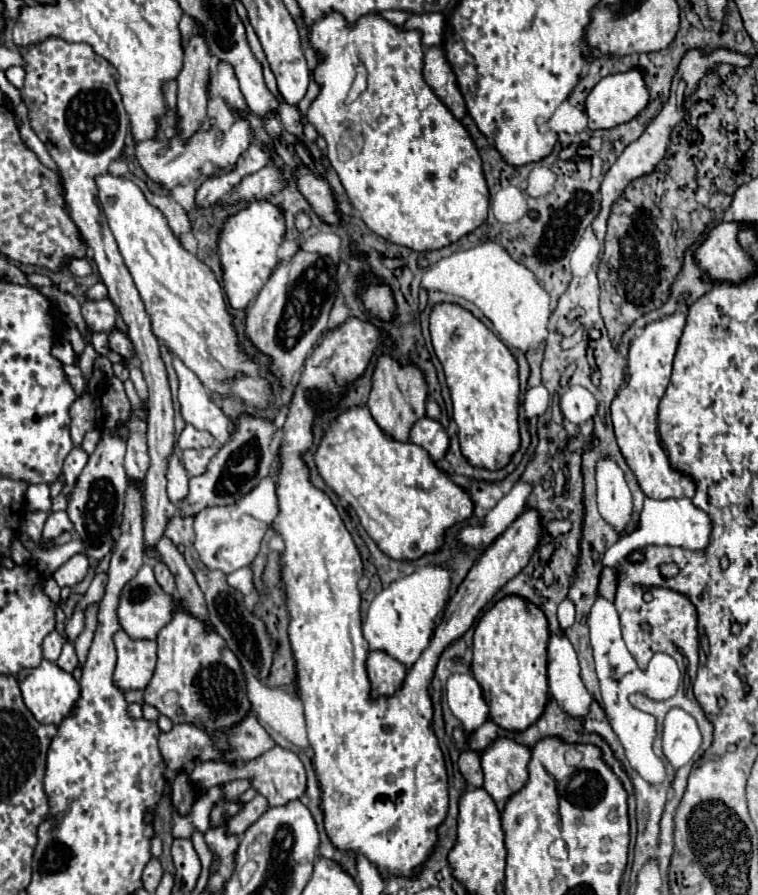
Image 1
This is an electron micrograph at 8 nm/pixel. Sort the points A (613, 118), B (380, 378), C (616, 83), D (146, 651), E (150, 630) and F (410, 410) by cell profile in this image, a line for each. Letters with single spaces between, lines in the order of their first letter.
A C
B F
D
E

